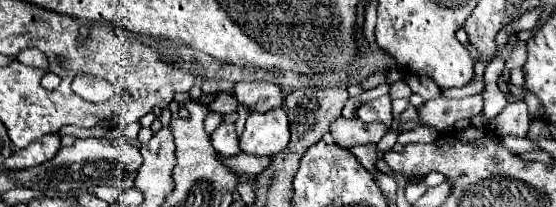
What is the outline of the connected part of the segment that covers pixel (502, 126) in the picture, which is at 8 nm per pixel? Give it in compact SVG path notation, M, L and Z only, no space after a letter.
M510 83L510 92L518 96L516 103L510 103L504 107L504 111L490 122L490 129L496 131L498 135L516 135L516 137L526 137L528 127L530 127L530 113L528 105L524 101L523 90Z

